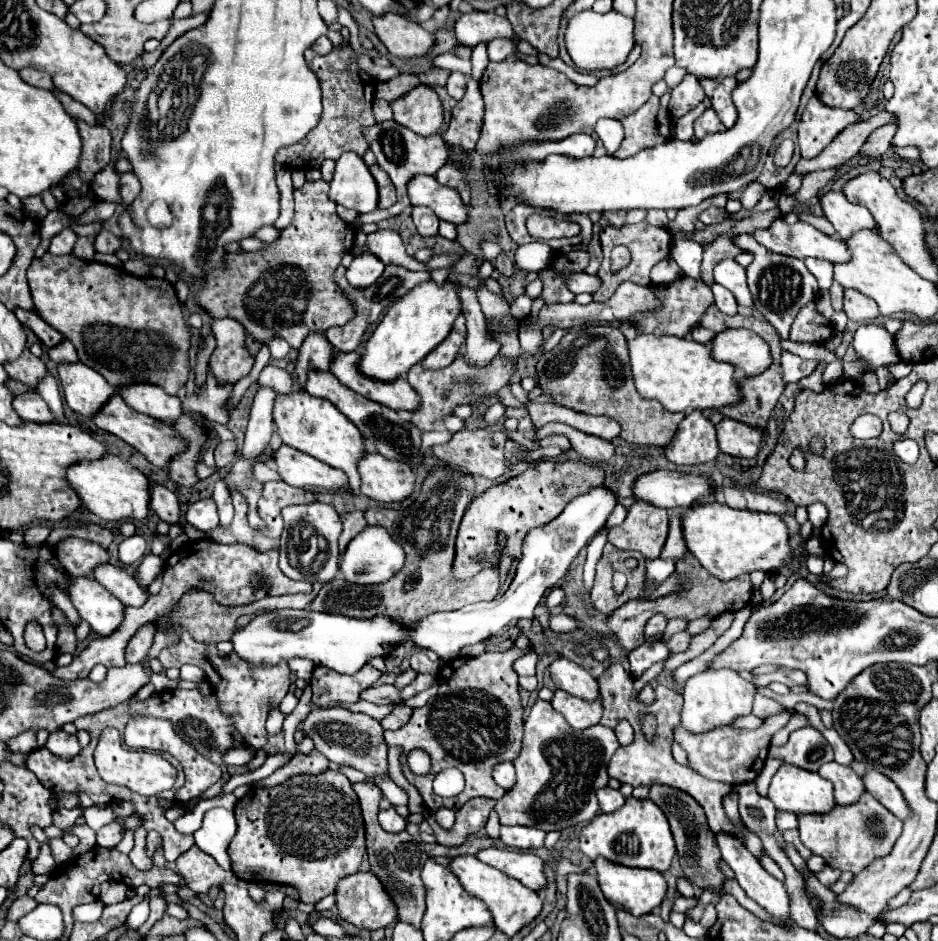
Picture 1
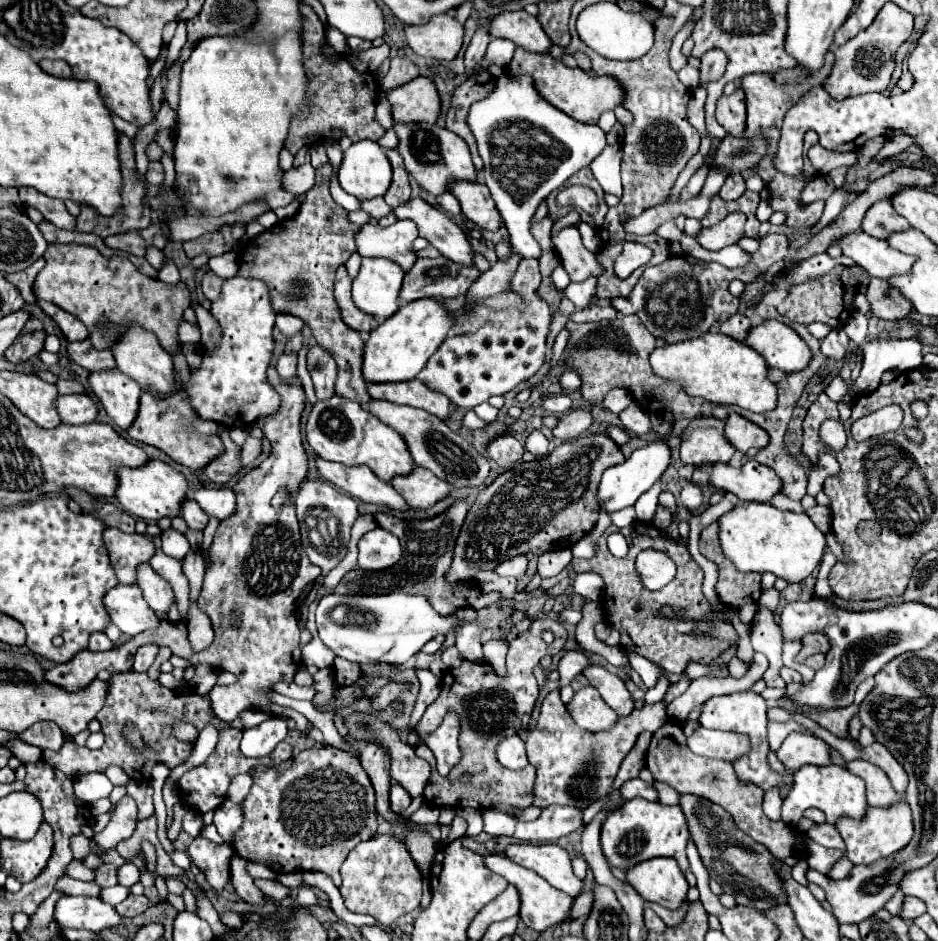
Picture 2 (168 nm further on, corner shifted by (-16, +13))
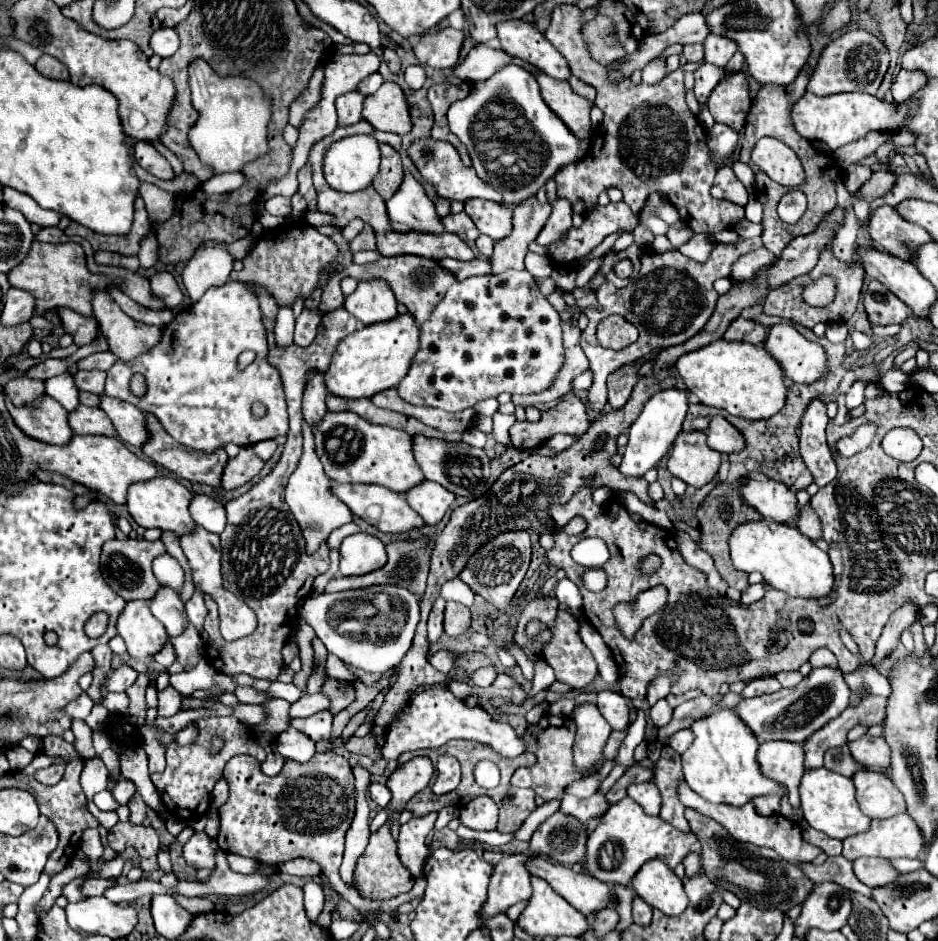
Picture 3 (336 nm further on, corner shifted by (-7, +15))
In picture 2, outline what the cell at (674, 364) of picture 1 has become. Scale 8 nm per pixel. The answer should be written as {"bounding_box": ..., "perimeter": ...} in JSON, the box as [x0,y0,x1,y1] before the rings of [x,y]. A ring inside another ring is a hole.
{"bounding_box":[650,331,778,413],"perimeter":[[[710,331],[710,333],[704,333],[698,339],[682,341],[682,343],[676,343],[676,345],[658,347],[650,355],[650,365],[652,365],[656,375],[682,385],[688,395],[702,397],[702,399],[706,399],[710,403],[738,405],[738,407],[748,409],[752,413],[764,413],[764,411],[772,411],[776,407],[776,399],[778,399],[776,385],[768,379],[768,365],[766,365],[764,357],[760,357],[746,343],[740,343],[736,339],[728,339],[728,335],[720,335],[720,333],[712,333]]]}

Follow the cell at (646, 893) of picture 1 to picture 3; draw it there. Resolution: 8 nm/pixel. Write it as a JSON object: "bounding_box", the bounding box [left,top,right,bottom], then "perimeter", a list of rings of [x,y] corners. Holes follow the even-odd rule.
{"bounding_box":[631,859,687,917],"perimeter":[[[659,859],[647,861],[633,877],[631,887],[651,907],[663,911],[669,917],[677,917],[687,907],[687,895],[681,879]]]}

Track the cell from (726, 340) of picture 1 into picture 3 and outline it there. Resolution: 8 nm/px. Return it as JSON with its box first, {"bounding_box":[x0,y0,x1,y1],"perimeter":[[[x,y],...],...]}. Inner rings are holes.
{"bounding_box":[763,323,827,383],"perimeter":[[[777,323],[767,329],[763,349],[779,361],[785,377],[795,383],[813,383],[827,371],[825,349],[807,341],[791,323]]]}

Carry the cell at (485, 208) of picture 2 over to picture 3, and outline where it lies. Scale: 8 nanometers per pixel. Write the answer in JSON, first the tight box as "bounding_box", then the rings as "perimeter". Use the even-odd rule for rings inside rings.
{"bounding_box":[465,199,511,241],"perimeter":[[[469,199],[465,201],[465,213],[473,219],[475,227],[489,235],[493,241],[499,241],[511,233],[511,207],[501,207],[495,201]]]}

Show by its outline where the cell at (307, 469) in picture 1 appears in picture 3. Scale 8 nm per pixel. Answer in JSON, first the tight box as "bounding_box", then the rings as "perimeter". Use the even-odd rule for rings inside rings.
{"bounding_box":[331,481,425,533],"perimeter":[[[331,481],[331,491],[337,495],[355,515],[365,519],[367,523],[375,525],[383,533],[403,533],[411,527],[421,527],[425,521],[407,505],[405,497],[399,493],[391,493],[391,489],[383,489],[381,485],[351,485],[351,483],[337,483]]]}

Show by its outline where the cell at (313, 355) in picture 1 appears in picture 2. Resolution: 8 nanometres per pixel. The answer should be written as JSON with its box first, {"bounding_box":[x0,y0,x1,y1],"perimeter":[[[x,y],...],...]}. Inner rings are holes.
{"bounding_box":[308,345,336,401],"perimeter":[[[314,345],[308,351],[308,371],[312,375],[318,401],[330,399],[334,395],[334,383],[336,383],[336,363],[332,361],[332,355],[322,347]]]}

